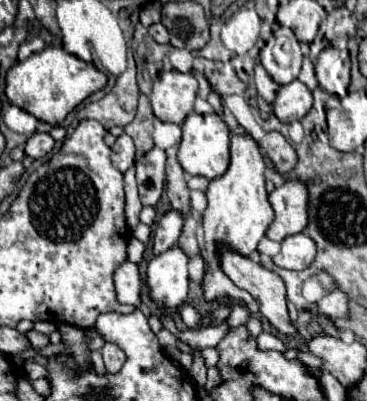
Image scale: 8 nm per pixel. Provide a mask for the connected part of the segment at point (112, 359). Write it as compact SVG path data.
M105 343L105 347L101 349L103 353L103 361L105 361L105 369L109 373L117 373L121 369L121 365L125 363L125 353L119 345L115 343Z

